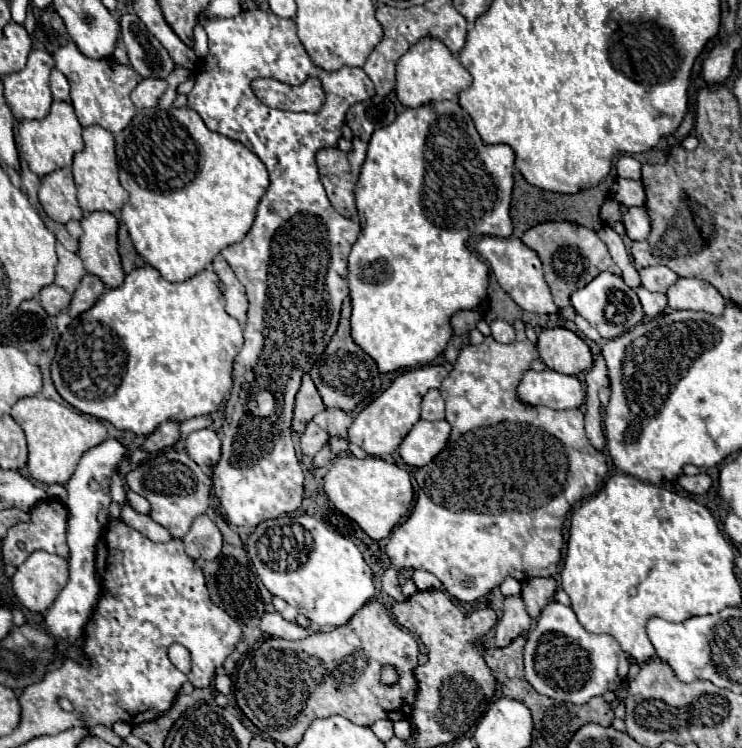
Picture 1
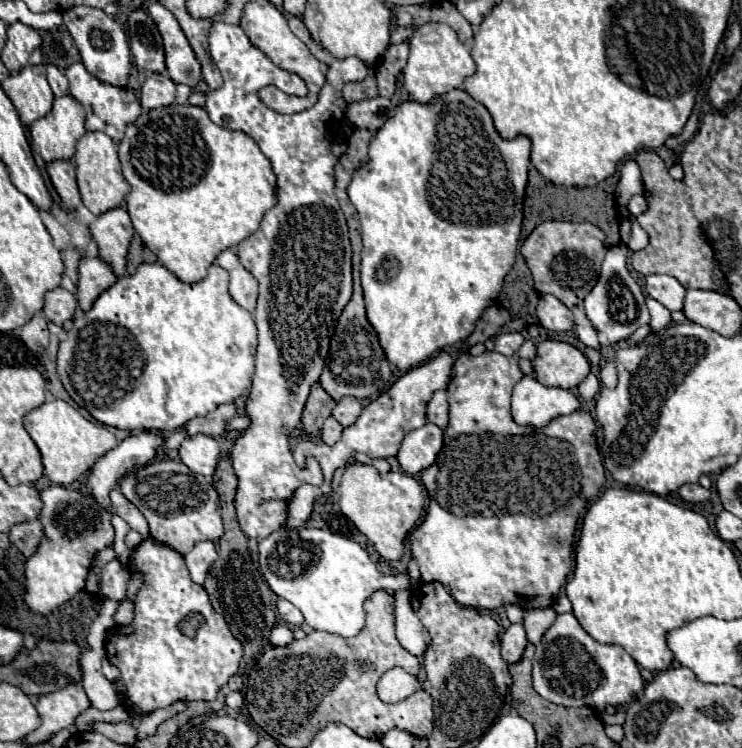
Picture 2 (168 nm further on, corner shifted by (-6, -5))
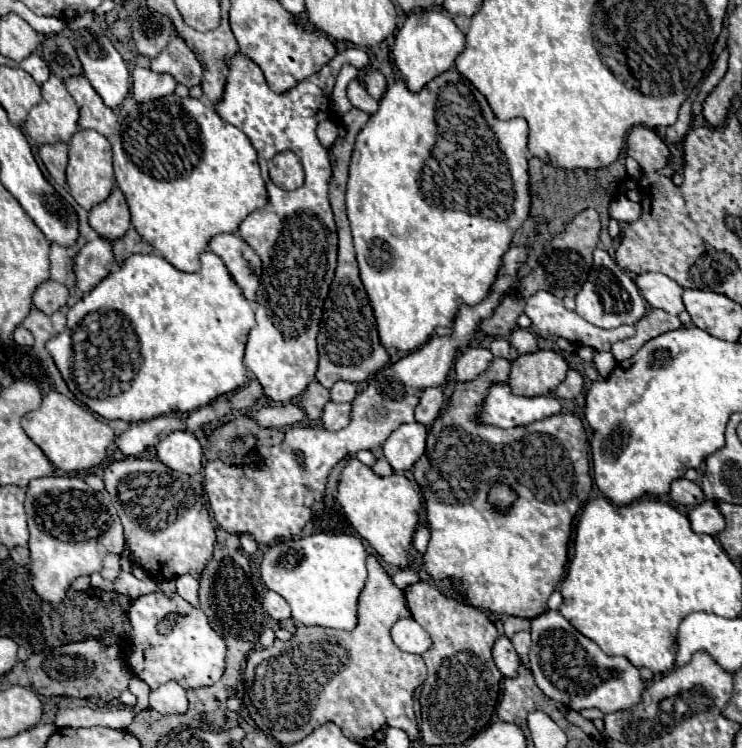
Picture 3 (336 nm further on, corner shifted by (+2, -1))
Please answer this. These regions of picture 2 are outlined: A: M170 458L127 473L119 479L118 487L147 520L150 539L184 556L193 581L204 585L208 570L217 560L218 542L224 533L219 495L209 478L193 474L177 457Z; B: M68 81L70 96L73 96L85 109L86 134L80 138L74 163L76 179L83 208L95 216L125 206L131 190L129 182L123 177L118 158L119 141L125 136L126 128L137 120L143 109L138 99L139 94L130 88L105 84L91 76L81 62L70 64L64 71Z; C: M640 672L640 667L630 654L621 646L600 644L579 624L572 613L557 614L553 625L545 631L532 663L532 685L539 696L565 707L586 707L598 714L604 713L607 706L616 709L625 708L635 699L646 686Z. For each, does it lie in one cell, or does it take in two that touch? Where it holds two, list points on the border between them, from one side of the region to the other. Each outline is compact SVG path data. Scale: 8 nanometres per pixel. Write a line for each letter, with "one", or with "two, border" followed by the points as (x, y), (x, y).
A: two, border (217, 543), (210, 540), (199, 541), (184, 556)
B: two, border (86, 131), (103, 131), (118, 143)
C: one

